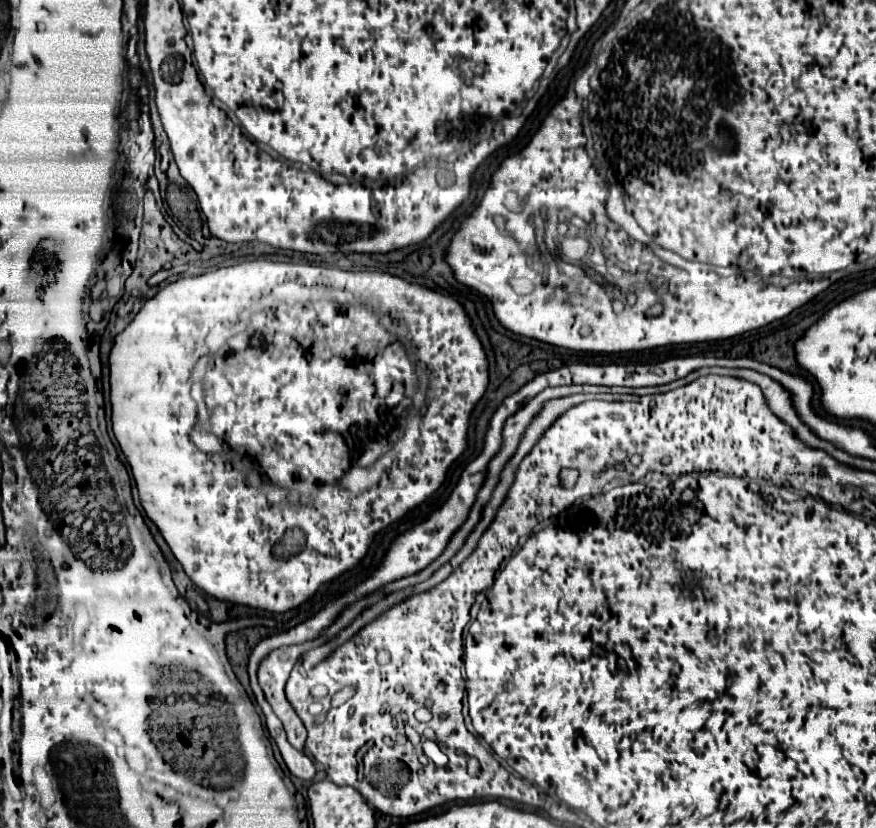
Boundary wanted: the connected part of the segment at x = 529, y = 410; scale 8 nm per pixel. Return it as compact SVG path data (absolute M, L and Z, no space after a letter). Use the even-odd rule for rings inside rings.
M557 386L557 388L545 388L545 392L541 392L539 396L535 396L533 400L529 400L529 404L521 406L519 412L515 416L511 416L507 420L505 426L505 440L503 440L503 448L489 462L487 468L501 468L501 464L507 464L511 460L511 456L517 452L517 446L521 442L521 436L525 434L527 426L533 422L533 418L543 410L545 402L555 400L555 398L563 398L563 396L571 396L571 394L581 394L581 392L589 392L589 386Z

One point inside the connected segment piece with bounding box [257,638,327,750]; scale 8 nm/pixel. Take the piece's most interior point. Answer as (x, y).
(274, 671)

